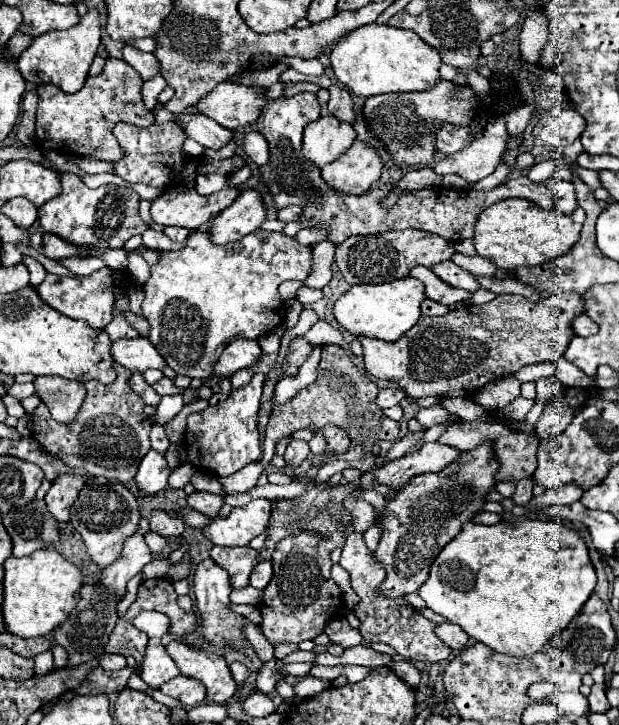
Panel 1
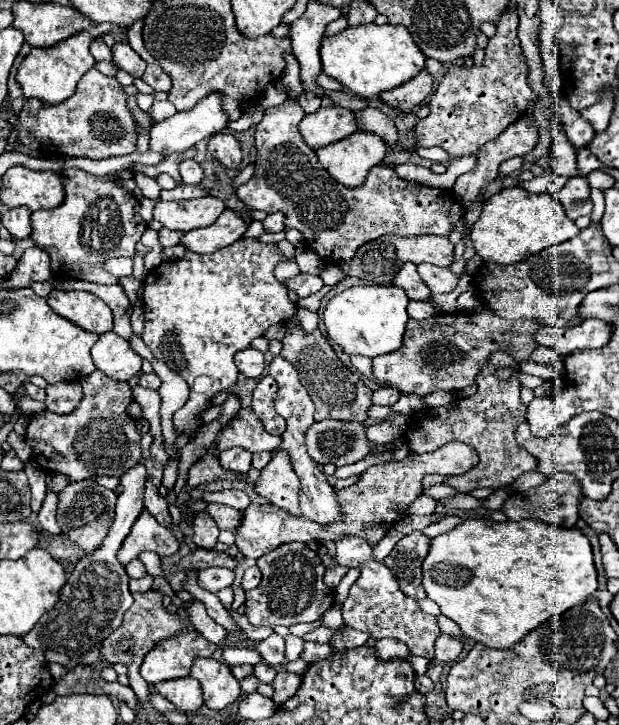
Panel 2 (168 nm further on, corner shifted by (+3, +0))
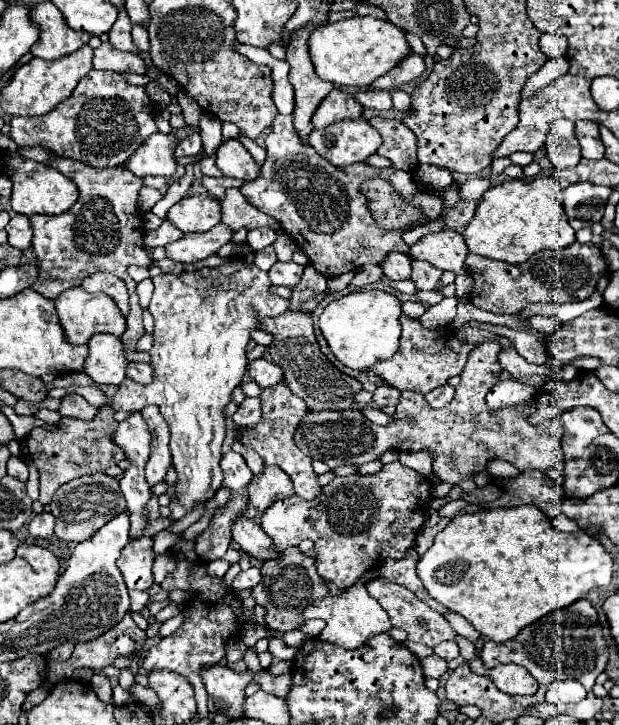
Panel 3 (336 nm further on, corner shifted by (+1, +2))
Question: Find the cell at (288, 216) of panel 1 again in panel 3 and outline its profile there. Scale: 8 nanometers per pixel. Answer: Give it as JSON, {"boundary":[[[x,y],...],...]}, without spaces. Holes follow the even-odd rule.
{"boundary":[[[254,229],[248,233],[248,245],[252,251],[262,251],[264,247],[272,245],[276,239],[276,233],[270,231],[270,229]]]}

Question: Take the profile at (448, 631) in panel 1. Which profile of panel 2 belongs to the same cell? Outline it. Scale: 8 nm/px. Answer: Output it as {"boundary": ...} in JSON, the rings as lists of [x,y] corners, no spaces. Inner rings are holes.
{"boundary":[[[440,635],[438,639],[436,639],[436,653],[434,653],[434,657],[438,659],[438,661],[442,661],[442,663],[446,663],[446,661],[456,661],[458,659],[458,655],[462,653],[462,641],[458,639],[458,637],[452,637],[452,635]]]}

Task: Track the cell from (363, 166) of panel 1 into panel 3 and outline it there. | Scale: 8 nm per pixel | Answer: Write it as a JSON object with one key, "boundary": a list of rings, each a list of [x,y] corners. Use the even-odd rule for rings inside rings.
{"boundary":[[[362,117],[338,121],[326,129],[314,129],[310,133],[310,145],[316,149],[316,153],[336,167],[364,161],[376,153],[380,143],[382,137],[378,131]]]}

